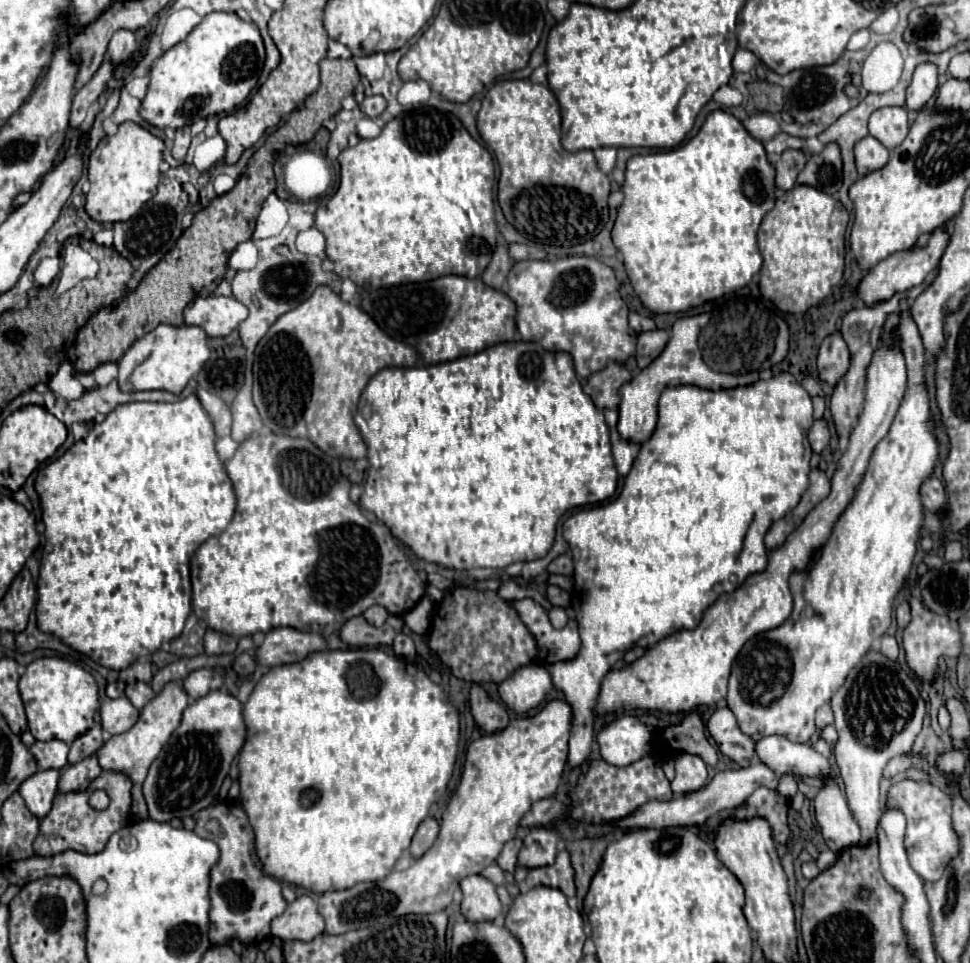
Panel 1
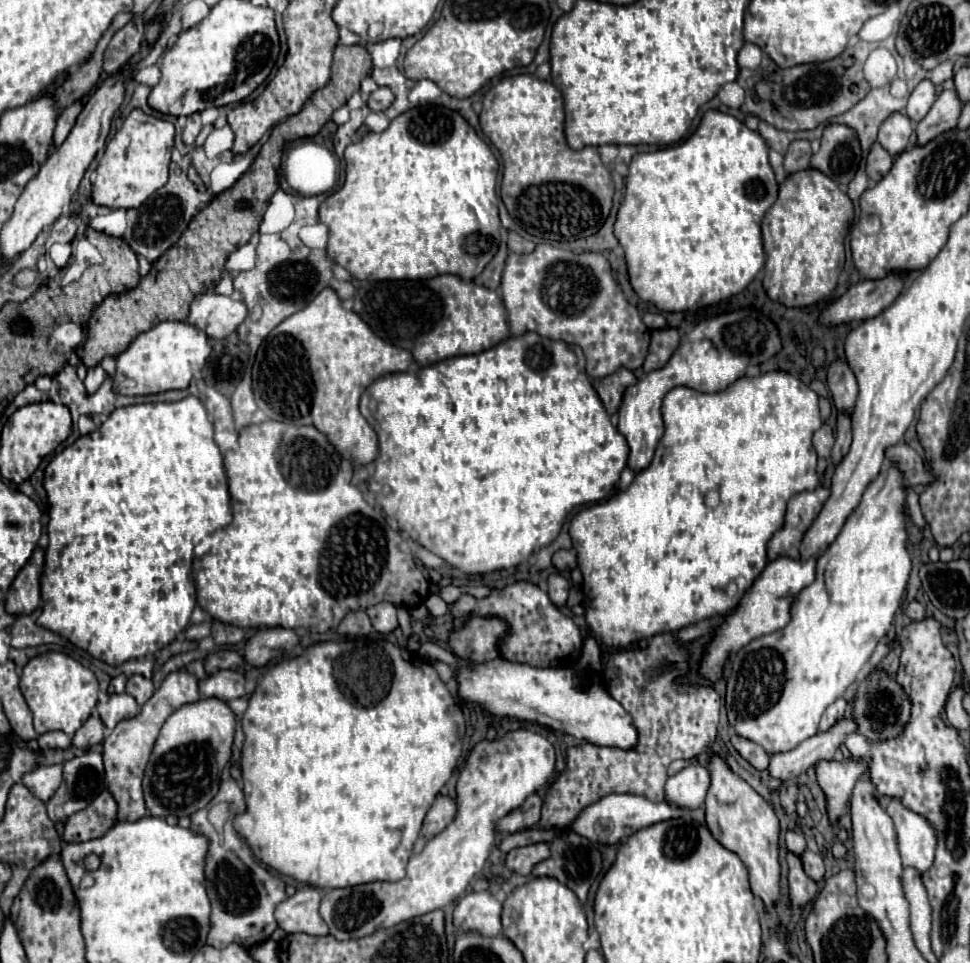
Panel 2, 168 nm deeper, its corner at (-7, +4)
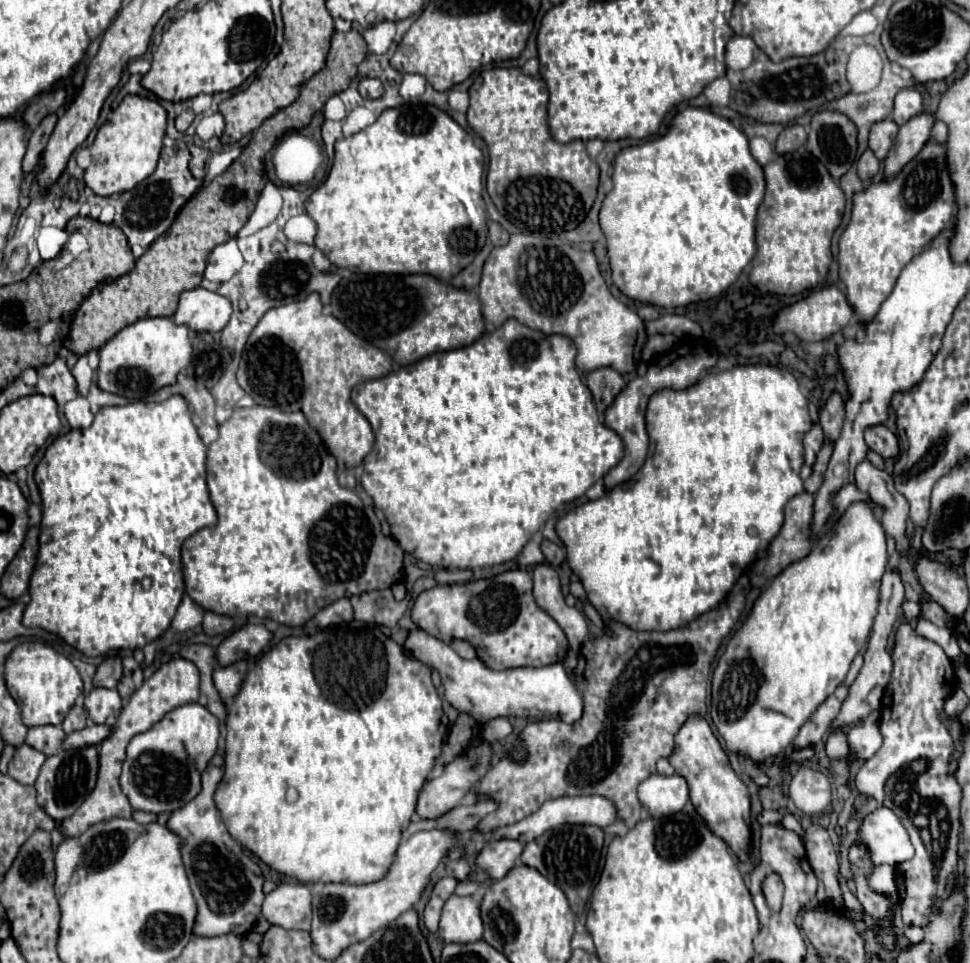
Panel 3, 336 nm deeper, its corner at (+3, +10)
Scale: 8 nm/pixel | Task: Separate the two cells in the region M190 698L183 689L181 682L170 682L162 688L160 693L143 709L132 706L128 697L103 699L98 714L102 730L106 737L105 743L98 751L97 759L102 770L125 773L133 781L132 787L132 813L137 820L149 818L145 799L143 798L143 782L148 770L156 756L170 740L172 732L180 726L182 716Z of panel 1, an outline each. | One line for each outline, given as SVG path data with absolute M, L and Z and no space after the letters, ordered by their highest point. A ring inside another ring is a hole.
M170 682L162 688L160 693L141 709L140 719L136 725L118 735L106 737L105 743L98 751L97 759L102 770L118 771L125 773L133 781L132 787L132 813L137 820L149 818L145 799L143 798L143 782L148 774L148 770L156 756L170 740L172 732L180 726L182 716L186 706L190 703L190 698L183 689L181 682Z
M128 697L103 699L97 721L101 723L104 735L113 736L132 729L140 719L140 713Z

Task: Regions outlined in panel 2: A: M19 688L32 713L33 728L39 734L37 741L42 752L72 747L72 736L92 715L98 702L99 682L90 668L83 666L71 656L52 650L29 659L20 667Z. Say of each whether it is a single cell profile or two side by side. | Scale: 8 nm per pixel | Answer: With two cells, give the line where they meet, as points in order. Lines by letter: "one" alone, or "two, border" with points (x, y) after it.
A: two, border (39, 734), (51, 730), (62, 730), (71, 736)

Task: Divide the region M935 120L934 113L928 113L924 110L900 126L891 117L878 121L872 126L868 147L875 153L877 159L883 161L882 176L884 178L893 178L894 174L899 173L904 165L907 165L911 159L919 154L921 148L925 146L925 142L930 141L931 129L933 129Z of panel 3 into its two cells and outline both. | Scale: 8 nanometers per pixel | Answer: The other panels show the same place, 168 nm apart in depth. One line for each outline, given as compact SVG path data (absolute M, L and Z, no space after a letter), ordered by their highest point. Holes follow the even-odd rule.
M924 110L899 126L891 150L883 161L884 178L893 178L894 174L899 173L904 165L919 154L925 142L930 141L935 120L934 113Z
M886 118L873 125L868 138L868 147L872 149L877 159L884 161L891 150L893 140L899 130L899 126L893 119Z

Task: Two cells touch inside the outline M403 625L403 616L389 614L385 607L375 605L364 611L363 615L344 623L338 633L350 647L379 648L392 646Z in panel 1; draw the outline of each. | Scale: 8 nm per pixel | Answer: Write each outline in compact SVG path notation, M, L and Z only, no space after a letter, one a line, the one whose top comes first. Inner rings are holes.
M375 605L373 607L368 608L368 610L364 611L363 617L365 617L368 623L371 623L375 627L381 627L384 624L389 616L385 607L380 605Z
M389 614L381 627L375 627L360 615L344 623L338 633L342 641L350 647L379 648L384 645L392 646L394 638L401 632L403 625L403 616Z

